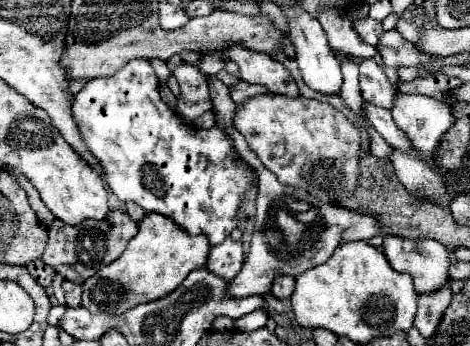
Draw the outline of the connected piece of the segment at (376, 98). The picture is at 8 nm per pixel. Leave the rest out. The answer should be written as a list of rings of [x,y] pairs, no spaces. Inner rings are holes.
[[[364,59],[360,63],[360,89],[366,101],[372,101],[384,109],[390,109],[390,103],[394,103],[394,95],[398,93],[374,59]]]

